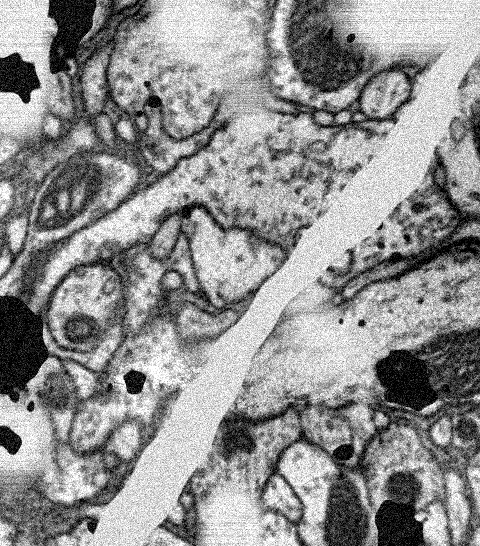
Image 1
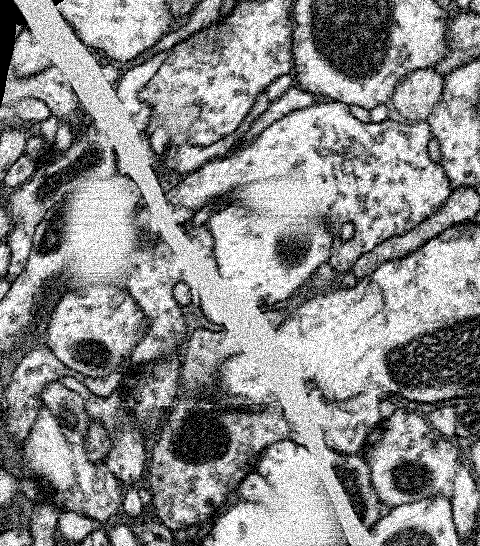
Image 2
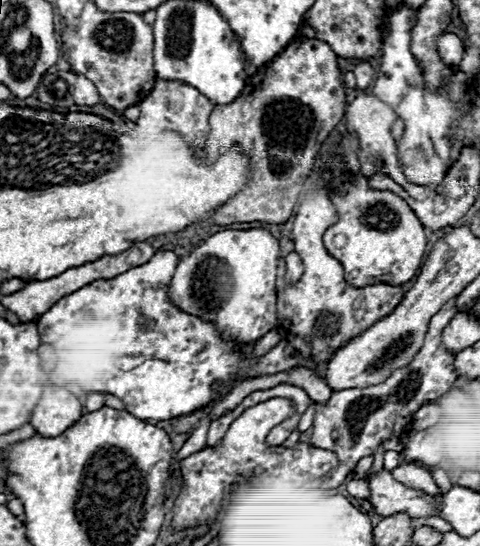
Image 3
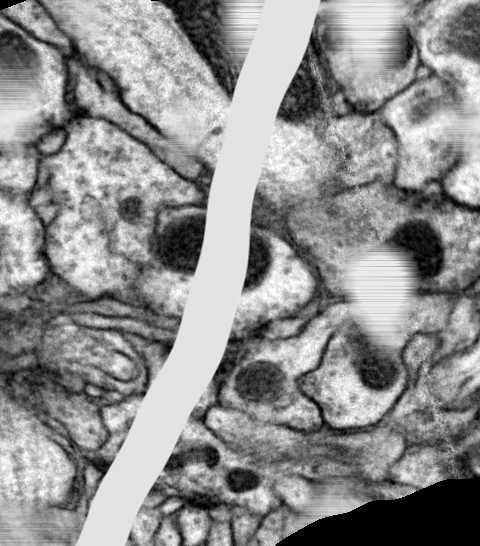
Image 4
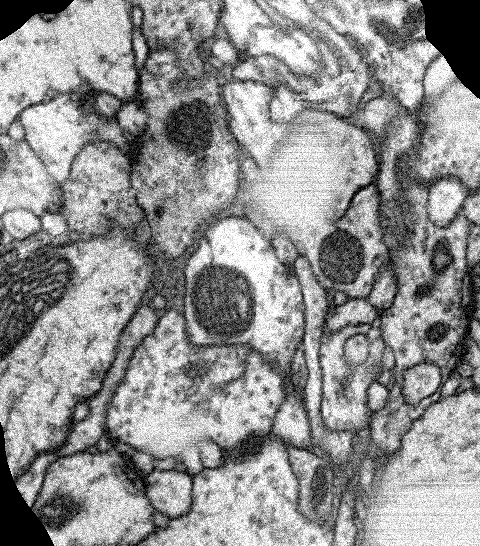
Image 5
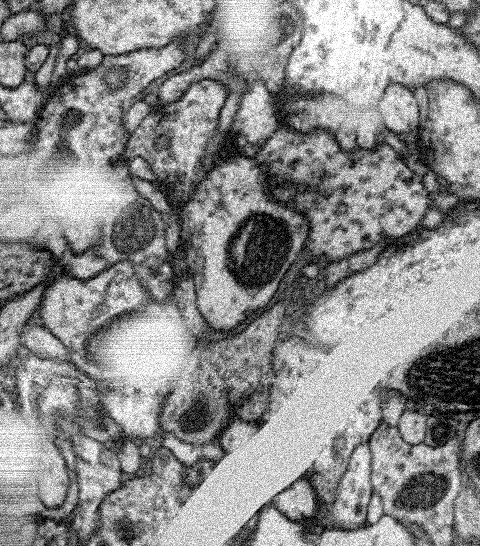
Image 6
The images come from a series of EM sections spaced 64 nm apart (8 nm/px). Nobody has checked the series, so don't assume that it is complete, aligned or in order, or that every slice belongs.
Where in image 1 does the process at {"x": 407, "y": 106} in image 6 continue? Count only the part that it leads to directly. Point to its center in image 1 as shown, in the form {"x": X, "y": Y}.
{"x": 386, "y": 92}

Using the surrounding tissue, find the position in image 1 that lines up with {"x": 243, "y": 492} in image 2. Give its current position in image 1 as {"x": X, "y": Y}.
{"x": 267, "y": 492}

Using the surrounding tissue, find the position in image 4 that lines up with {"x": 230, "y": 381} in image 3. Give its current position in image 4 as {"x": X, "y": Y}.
{"x": 118, "y": 309}

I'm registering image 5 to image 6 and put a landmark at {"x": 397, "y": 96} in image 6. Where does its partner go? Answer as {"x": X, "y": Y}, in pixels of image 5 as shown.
{"x": 174, "y": 501}

